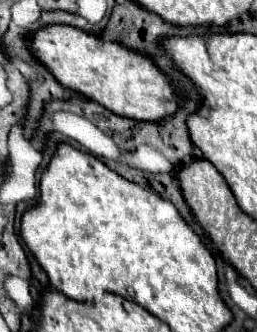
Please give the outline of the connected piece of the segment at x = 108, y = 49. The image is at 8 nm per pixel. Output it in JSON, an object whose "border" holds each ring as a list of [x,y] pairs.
{"border":[[[46,25],[32,33],[30,51],[62,87],[100,103],[114,115],[140,121],[158,121],[170,117],[178,107],[174,87],[150,61],[150,57],[134,53],[120,43],[104,41],[70,25]]]}

